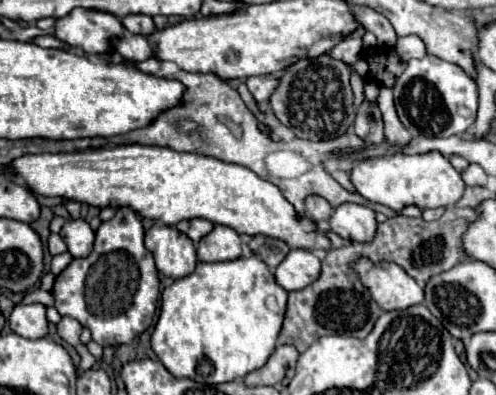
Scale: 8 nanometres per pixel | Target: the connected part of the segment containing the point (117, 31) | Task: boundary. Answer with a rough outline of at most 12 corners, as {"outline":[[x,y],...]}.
{"outline":[[73,8],[55,36],[87,54],[107,52],[123,36],[109,12]]}

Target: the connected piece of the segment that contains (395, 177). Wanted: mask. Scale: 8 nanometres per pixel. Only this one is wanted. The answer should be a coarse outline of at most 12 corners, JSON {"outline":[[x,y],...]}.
{"outline":[[395,152],[349,170],[357,194],[393,210],[453,206],[449,158]]}

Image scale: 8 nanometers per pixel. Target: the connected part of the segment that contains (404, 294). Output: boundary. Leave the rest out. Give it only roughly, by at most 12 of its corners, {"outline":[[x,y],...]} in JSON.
{"outline":[[351,262],[381,310],[423,302],[423,288],[399,264]]}

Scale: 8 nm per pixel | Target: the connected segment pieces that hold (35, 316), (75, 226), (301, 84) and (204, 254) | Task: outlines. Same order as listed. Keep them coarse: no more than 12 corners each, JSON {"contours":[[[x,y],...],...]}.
{"contours":[[[17,304],[9,326],[23,338],[45,338],[43,304]],[[83,218],[67,220],[59,236],[75,258],[93,248],[91,226]],[[323,54],[283,70],[271,108],[297,138],[355,120],[349,64]],[[215,226],[197,244],[201,262],[241,258],[233,228]]]}

